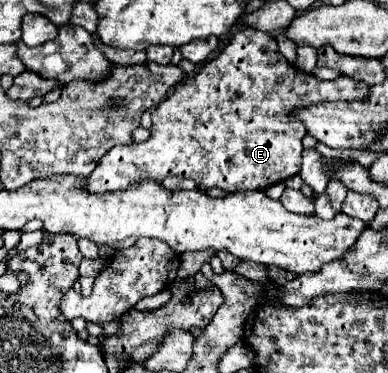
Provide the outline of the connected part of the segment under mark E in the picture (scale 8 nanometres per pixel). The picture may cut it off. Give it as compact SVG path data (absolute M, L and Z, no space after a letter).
M251 28L237 30L217 58L207 60L197 68L201 70L193 72L181 84L177 84L175 90L151 112L153 128L149 140L109 150L101 158L101 164L97 164L97 168L91 172L91 176L87 176L87 190L113 192L123 190L143 178L155 178L161 182L169 174L193 178L197 182L197 188L201 190L265 190L267 186L283 182L299 174L301 170L301 140L307 134L307 128L293 116L293 110L321 102L367 100L369 96L369 86L349 76L339 76L337 80L323 82L313 74L297 70L279 52L275 36Z

